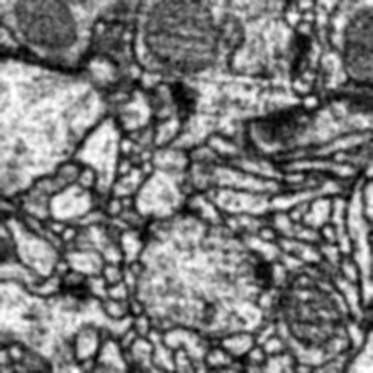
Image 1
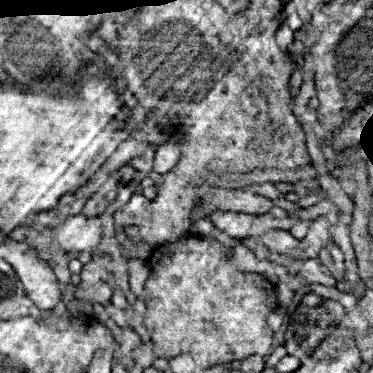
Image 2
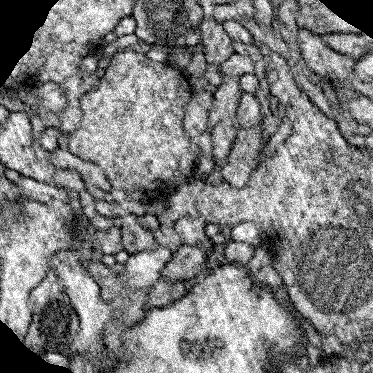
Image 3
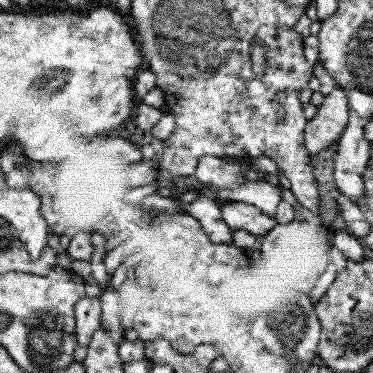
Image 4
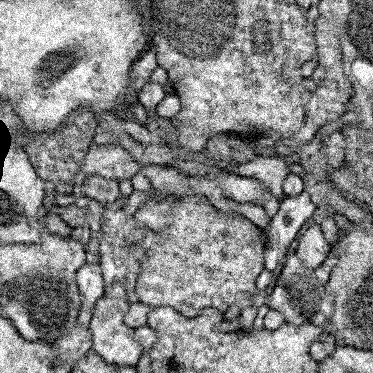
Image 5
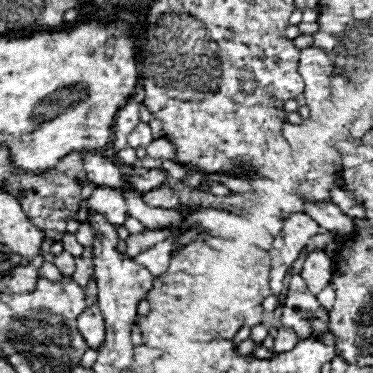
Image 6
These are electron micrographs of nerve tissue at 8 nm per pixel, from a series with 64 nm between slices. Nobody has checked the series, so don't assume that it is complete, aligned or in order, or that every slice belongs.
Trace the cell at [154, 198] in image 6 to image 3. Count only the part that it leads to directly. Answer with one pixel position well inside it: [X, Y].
[189, 229]

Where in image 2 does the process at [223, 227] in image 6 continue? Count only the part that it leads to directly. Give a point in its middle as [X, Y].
[275, 240]

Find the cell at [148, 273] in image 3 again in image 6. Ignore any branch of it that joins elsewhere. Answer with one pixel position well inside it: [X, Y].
[105, 202]

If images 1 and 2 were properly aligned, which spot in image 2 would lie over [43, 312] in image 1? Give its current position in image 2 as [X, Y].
[52, 345]

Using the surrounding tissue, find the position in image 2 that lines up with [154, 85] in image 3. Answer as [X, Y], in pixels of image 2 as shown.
[251, 310]

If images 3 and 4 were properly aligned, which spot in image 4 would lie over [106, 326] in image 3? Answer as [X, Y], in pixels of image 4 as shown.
[18, 192]

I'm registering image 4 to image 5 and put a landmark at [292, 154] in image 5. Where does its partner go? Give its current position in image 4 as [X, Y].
[285, 181]

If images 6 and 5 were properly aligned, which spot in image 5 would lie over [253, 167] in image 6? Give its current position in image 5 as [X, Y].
[261, 130]

